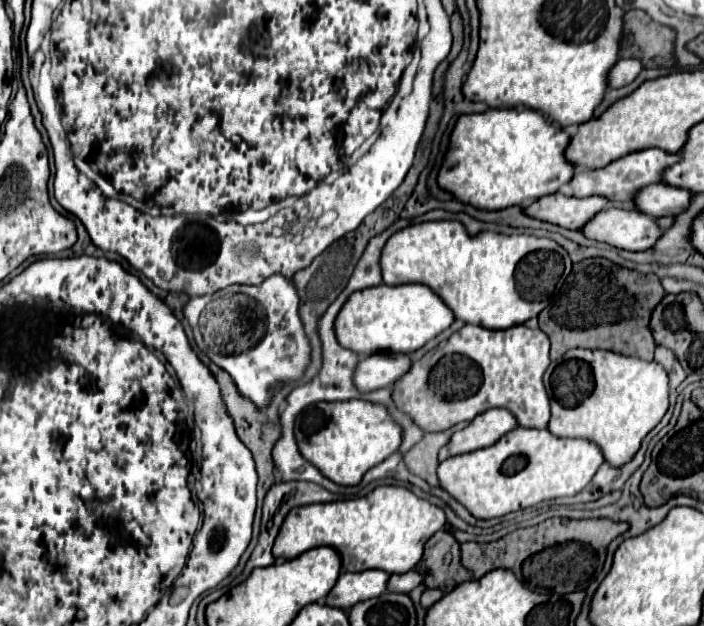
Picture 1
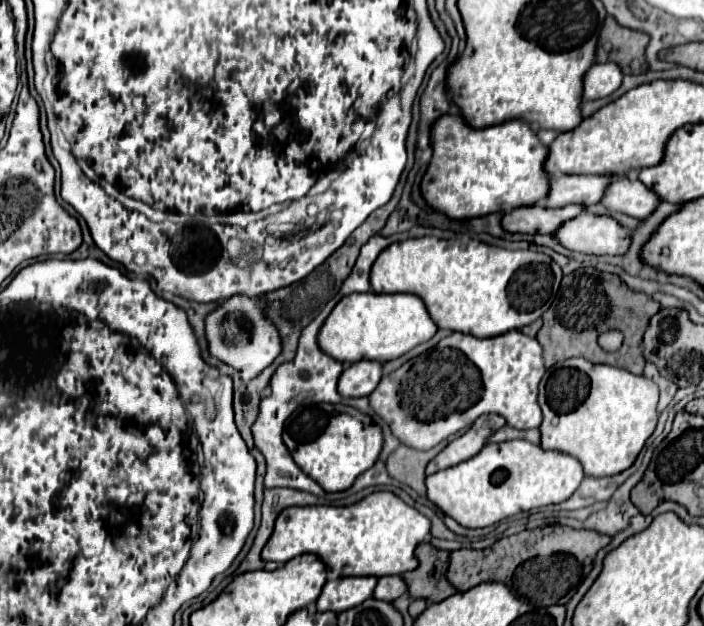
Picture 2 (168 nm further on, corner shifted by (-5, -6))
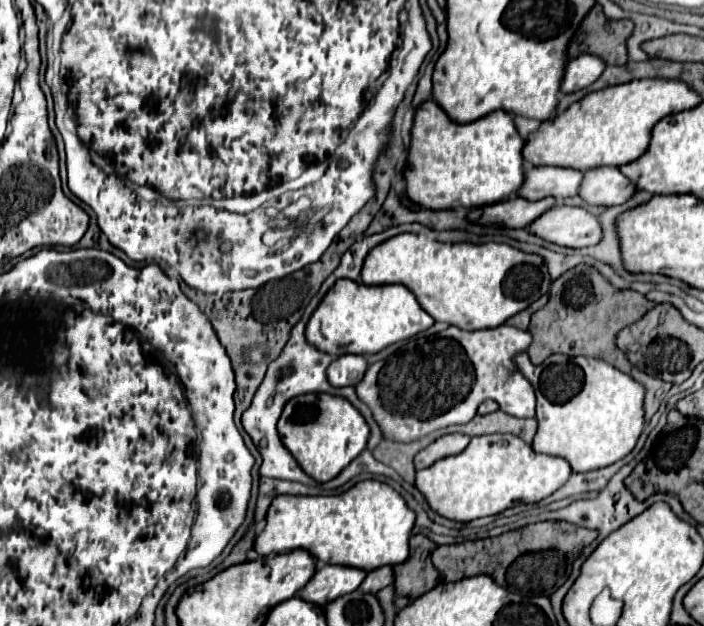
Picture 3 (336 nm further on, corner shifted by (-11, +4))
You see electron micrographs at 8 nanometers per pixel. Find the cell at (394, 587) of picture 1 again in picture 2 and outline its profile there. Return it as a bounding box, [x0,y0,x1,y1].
[373,576,407,602]

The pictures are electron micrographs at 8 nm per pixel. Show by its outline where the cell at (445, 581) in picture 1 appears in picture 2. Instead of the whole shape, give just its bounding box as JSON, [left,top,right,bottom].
[403,542,457,602]

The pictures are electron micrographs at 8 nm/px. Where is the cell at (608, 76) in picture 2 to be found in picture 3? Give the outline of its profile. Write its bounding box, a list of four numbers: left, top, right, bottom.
[561,54,605,94]

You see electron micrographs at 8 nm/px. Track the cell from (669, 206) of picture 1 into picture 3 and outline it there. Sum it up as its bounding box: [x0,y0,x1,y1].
[577,166,635,206]

